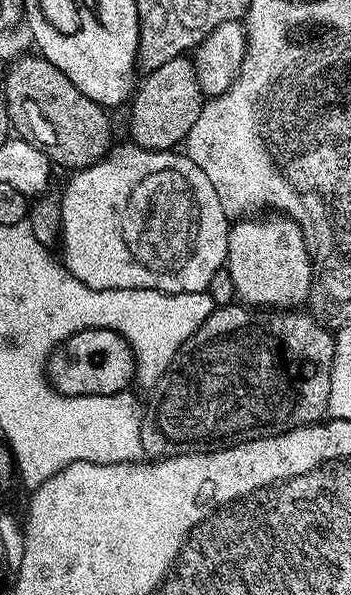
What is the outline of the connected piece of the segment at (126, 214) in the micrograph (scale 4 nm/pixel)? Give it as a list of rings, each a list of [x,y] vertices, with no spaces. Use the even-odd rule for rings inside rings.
[[[117,143],[109,148],[108,152],[95,164],[90,164],[79,169],[78,174],[72,174],[64,193],[59,193],[60,207],[64,209],[64,224],[60,227],[59,247],[64,247],[62,263],[74,278],[78,278],[86,286],[90,286],[96,292],[98,290],[126,290],[127,288],[141,288],[142,290],[154,290],[169,292],[174,295],[183,292],[207,292],[210,286],[210,278],[218,274],[220,268],[225,267],[228,258],[228,230],[230,218],[222,210],[222,202],[218,202],[218,193],[214,186],[210,186],[210,178],[194,166],[190,157],[176,150],[157,150],[143,148],[138,143]]]

